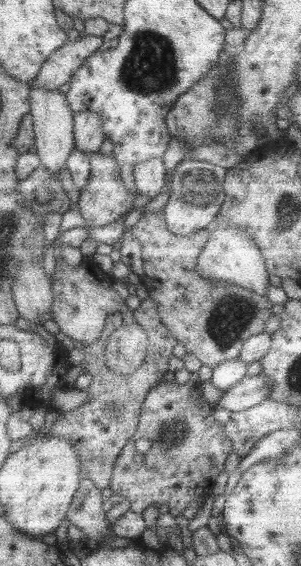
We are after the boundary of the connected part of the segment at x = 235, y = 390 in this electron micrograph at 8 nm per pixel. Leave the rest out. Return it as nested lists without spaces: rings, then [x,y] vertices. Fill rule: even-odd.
[[[264,374],[245,375],[224,391],[216,401],[215,407],[222,407],[230,412],[239,412],[260,403],[268,397],[268,393],[270,393],[270,382]]]

